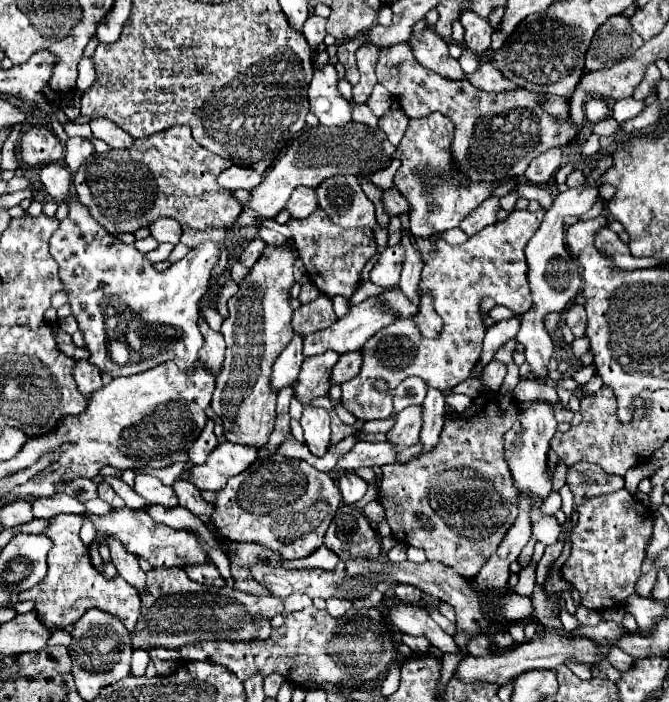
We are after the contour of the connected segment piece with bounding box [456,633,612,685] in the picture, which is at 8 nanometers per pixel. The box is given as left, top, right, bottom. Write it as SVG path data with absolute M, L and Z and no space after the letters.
M544 633L532 641L526 641L524 645L520 645L512 651L504 651L500 655L498 653L488 655L488 657L466 655L456 667L456 677L464 679L464 681L474 681L474 683L476 681L488 681L488 683L496 683L496 685L506 685L514 677L518 677L520 673L534 671L534 669L556 669L558 665L562 665L568 659L576 659L580 663L594 665L608 655L608 647L612 647L612 645L598 645L598 643L592 643L588 639L568 639L568 637L558 635L558 633Z

